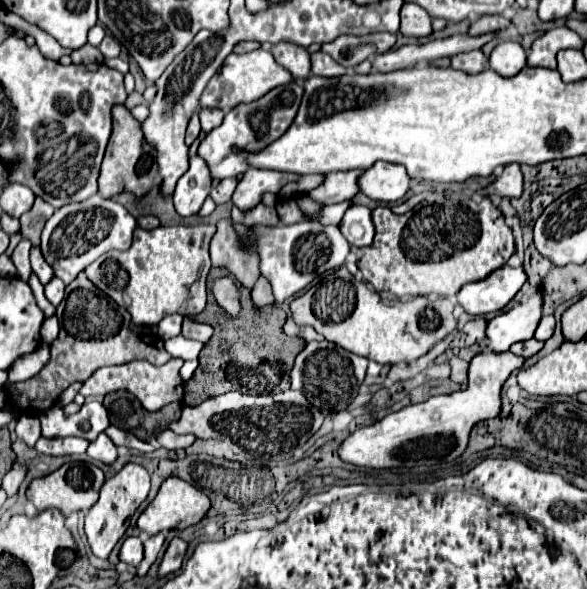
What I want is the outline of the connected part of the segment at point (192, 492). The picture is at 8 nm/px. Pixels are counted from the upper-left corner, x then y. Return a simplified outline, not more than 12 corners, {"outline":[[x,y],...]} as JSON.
{"outline":[[179,477],[163,481],[137,525],[149,535],[199,523],[211,507]]}

